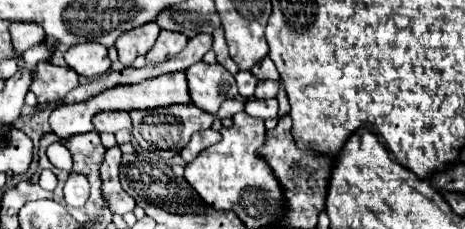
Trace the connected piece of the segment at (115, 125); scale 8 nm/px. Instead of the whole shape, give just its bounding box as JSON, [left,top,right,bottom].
[94,111,132,133]

